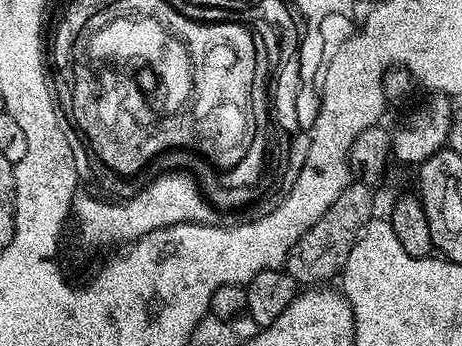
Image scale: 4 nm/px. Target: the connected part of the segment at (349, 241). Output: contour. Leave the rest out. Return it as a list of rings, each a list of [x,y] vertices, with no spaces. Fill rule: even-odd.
[[[349,183],[343,194],[335,198],[327,214],[323,214],[323,218],[319,218],[319,222],[315,222],[315,226],[308,228],[302,234],[301,240],[295,246],[291,246],[283,268],[296,278],[298,285],[317,286],[322,282],[332,281],[329,280],[332,276],[333,279],[340,277],[351,254],[351,246],[357,244],[365,225],[374,219],[373,192],[374,189],[370,185]]]

